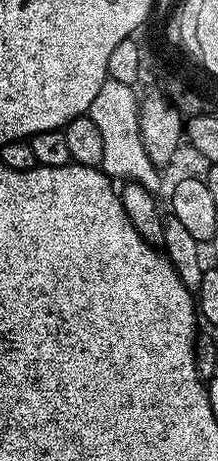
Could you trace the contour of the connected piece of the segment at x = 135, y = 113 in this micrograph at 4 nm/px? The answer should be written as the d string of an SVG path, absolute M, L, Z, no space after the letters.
M105 79L94 101L90 101L88 115L94 121L102 137L100 167L104 174L113 181L137 183L144 186L146 190L156 193L159 192L162 171L154 165L154 161L150 161L146 153L146 145L142 141L142 129L140 128L142 103L141 100L136 100L136 90L137 88L131 83Z

